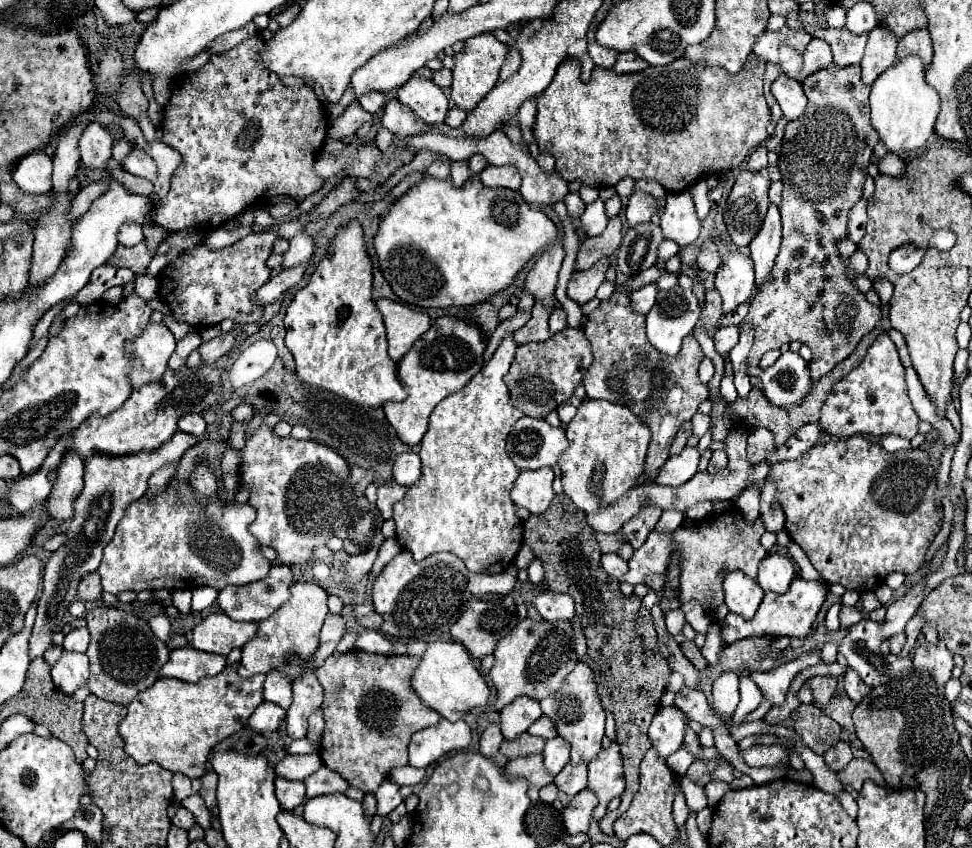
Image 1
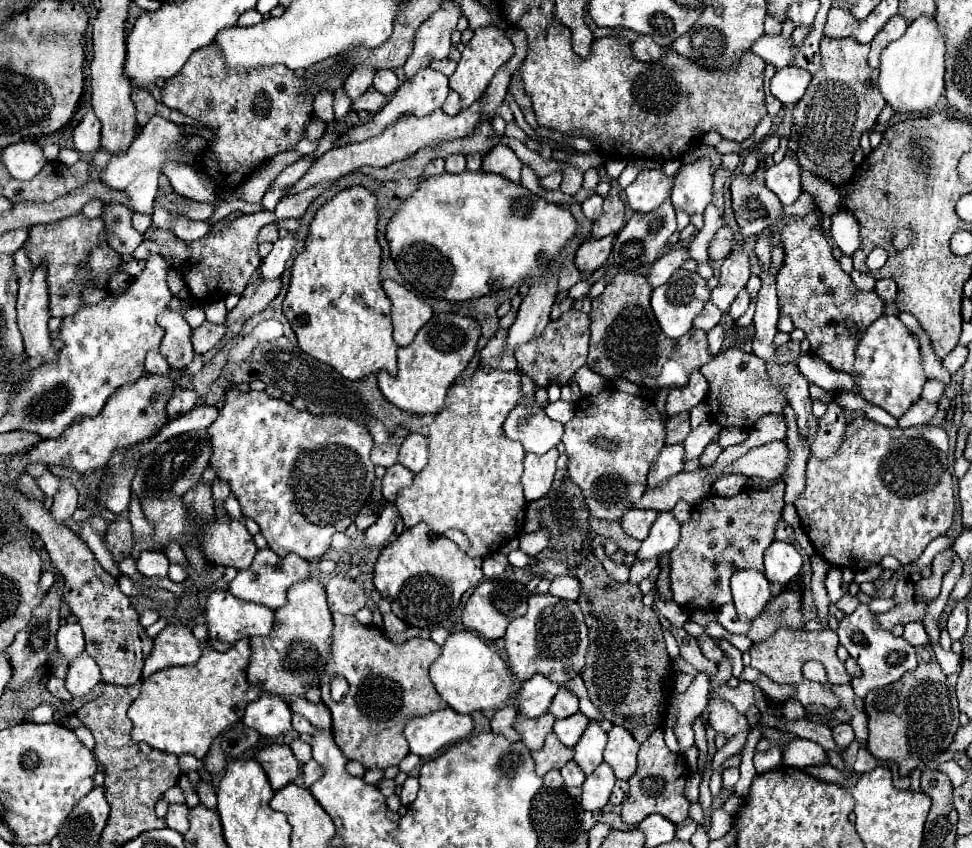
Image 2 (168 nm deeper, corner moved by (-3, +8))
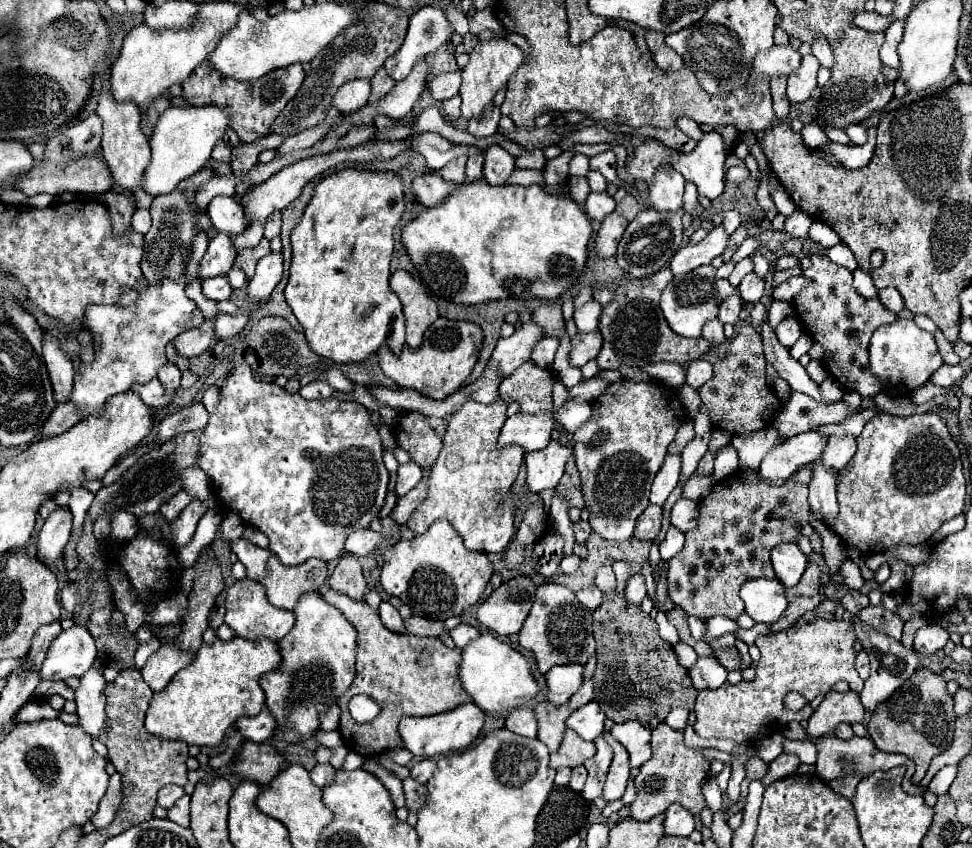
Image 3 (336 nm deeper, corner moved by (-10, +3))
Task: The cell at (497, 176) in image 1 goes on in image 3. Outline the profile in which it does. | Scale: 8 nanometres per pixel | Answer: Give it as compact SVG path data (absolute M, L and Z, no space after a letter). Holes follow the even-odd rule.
M491 144L485 150L485 164L483 164L483 176L491 186L505 184L505 180L515 170L515 158L503 150L497 144Z

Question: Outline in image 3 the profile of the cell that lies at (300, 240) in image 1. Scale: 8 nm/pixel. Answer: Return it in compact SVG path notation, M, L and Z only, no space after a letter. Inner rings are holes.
M267 254L259 260L255 276L249 280L247 296L253 302L263 302L271 296L273 288L279 284L283 274L283 256L281 254Z

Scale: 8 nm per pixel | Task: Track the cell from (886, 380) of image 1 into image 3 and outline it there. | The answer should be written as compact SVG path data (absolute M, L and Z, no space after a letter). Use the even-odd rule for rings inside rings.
M897 320L893 324L879 326L871 336L869 360L873 374L885 378L889 390L903 394L911 394L915 388L925 384L931 374L943 364L935 338L929 332L921 330L913 320Z

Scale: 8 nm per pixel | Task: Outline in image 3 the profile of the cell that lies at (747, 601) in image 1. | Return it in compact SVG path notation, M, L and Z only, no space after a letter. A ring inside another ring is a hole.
M755 578L741 586L741 600L745 602L745 612L755 622L773 624L787 610L785 586L777 578Z

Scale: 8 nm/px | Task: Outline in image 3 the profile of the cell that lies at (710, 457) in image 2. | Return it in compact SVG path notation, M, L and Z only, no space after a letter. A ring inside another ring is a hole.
M707 452L707 454L701 458L699 466L697 466L697 476L709 476L709 474L713 472L713 460L715 460L715 454Z

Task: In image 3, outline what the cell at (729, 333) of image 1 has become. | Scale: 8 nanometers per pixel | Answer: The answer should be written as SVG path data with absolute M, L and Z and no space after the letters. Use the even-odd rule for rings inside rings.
M755 272L745 274L745 278L739 284L743 304L755 304L755 302L759 302L763 298L763 288L765 288L765 280L763 278L759 278Z

